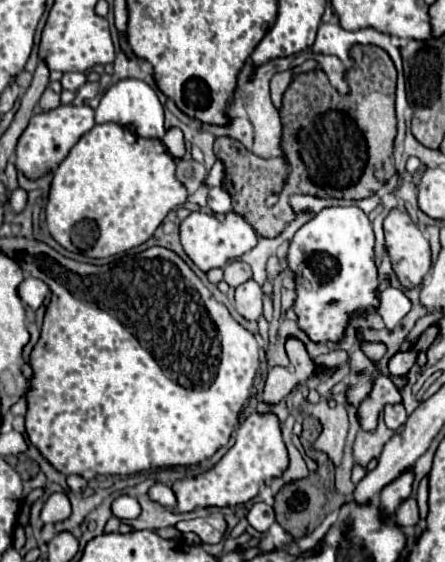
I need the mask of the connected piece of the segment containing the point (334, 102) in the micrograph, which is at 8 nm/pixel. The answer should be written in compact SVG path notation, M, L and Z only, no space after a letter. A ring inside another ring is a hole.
M356 45L352 49L354 65L348 71L350 93L340 95L326 81L304 85L304 73L296 75L282 99L280 119L284 127L286 159L292 167L290 179L278 195L276 207L286 207L288 225L288 197L294 193L314 197L338 197L338 199L364 199L374 195L382 183L374 177L374 167L386 167L386 175L394 175L392 145L396 137L396 69L392 59L376 45ZM360 71L370 71L362 75ZM354 121L364 137L354 137Z

